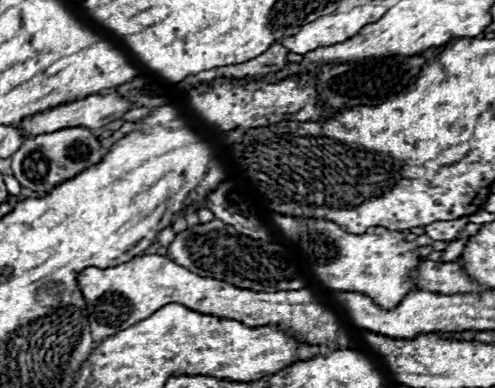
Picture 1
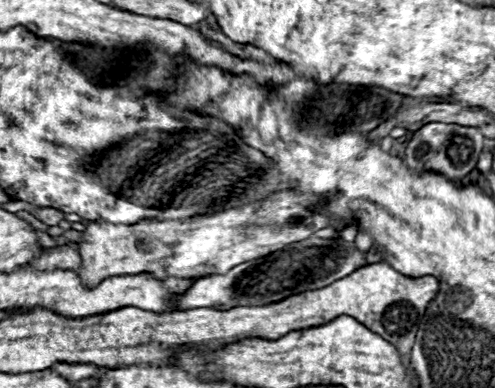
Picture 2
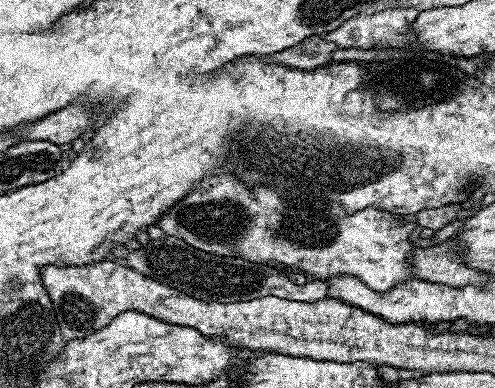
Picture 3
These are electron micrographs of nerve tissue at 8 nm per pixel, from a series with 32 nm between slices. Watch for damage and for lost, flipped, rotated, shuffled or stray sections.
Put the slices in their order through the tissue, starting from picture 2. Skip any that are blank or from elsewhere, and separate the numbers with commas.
2, 1, 3

